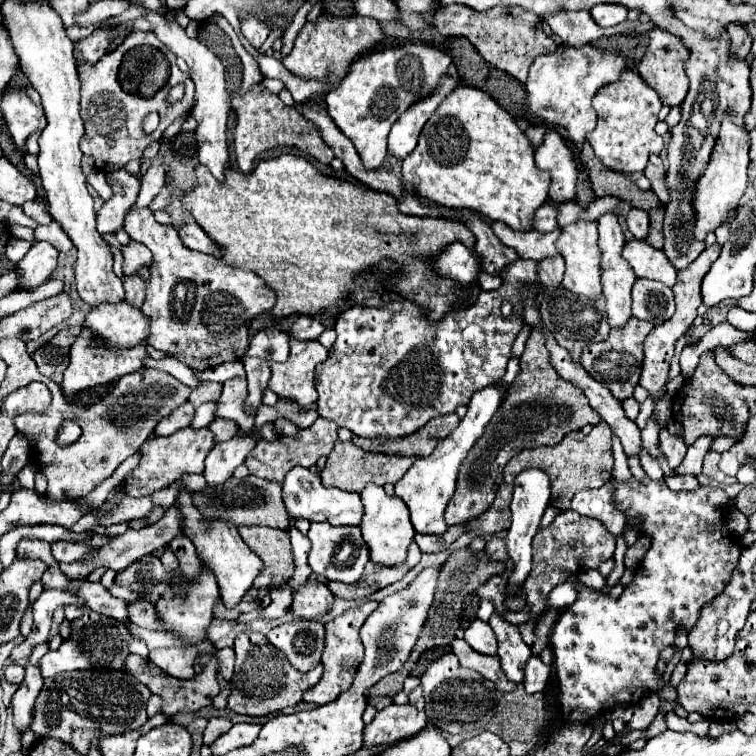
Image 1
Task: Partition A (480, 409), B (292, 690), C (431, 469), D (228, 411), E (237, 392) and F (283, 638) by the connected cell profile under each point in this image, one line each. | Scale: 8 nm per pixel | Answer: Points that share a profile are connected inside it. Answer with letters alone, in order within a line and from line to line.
A C
B
D E
F

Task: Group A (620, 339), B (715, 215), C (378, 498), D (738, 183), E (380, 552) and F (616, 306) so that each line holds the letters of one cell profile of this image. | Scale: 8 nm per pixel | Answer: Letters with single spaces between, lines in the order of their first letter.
A
B D
C E
F

